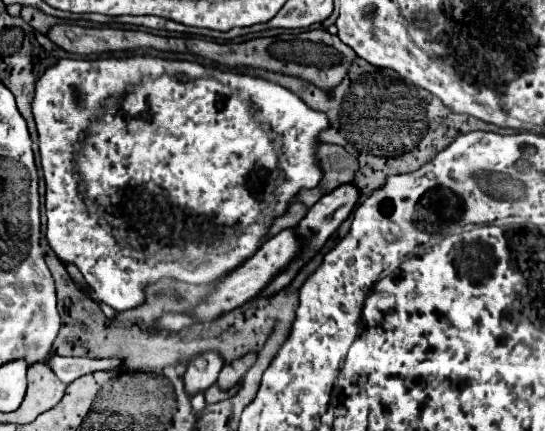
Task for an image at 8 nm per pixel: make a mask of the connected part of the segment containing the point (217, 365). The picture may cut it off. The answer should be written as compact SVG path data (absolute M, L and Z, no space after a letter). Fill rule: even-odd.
M204 353L198 355L188 363L186 375L184 375L184 389L190 397L194 397L200 391L206 391L210 385L216 383L216 377L222 369L222 359L218 353Z

